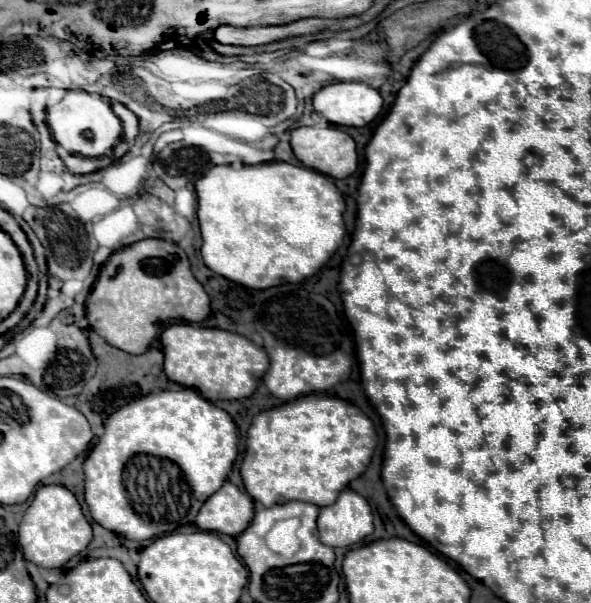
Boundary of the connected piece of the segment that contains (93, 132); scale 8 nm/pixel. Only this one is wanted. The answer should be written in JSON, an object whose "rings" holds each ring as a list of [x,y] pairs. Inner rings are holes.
{"rings":[[[68,90],[58,104],[46,108],[46,124],[52,132],[52,138],[66,152],[80,156],[104,156],[122,136],[120,118],[112,112],[110,104],[102,96],[88,94],[84,90]]]}

